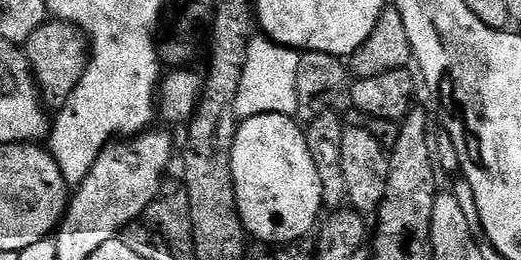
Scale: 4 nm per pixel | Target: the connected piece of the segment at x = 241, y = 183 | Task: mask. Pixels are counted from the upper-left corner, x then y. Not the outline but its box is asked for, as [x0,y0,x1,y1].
[233,114,324,244]

